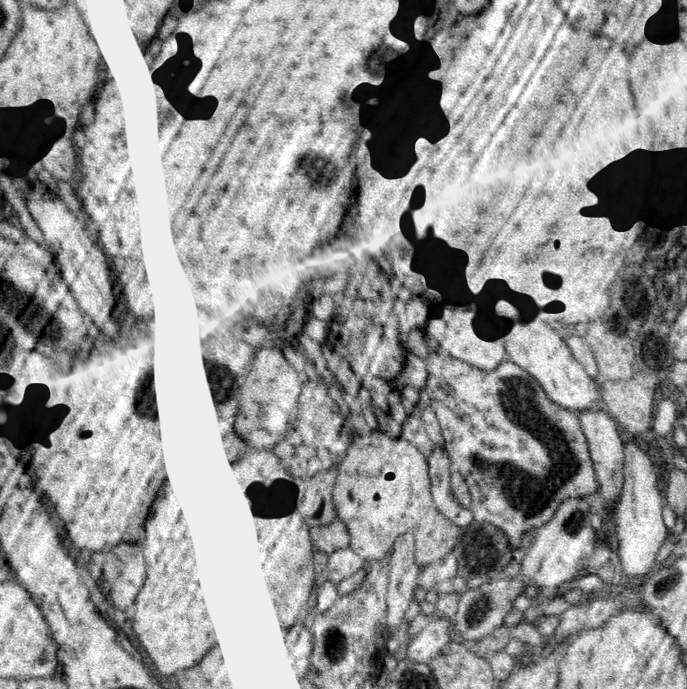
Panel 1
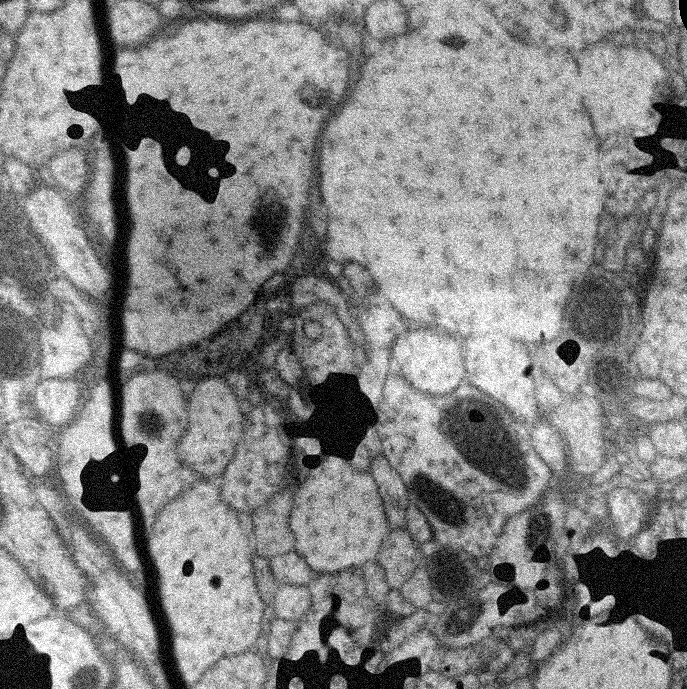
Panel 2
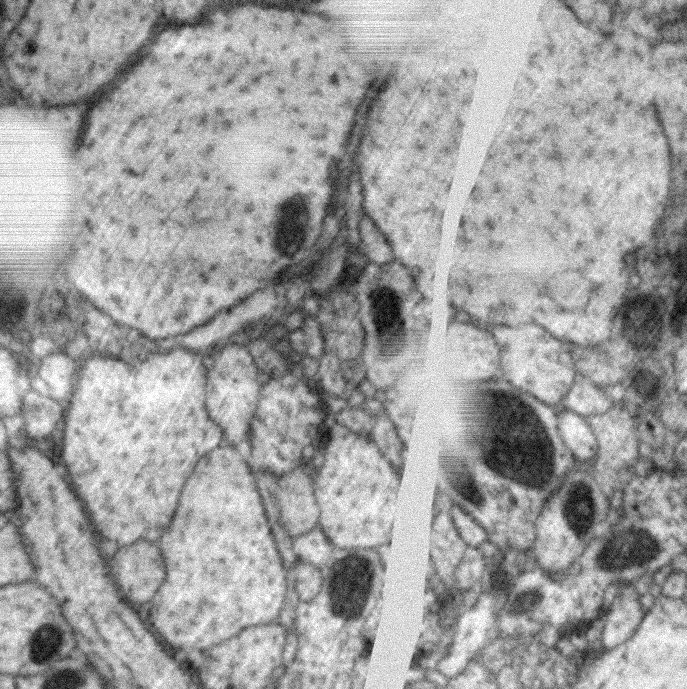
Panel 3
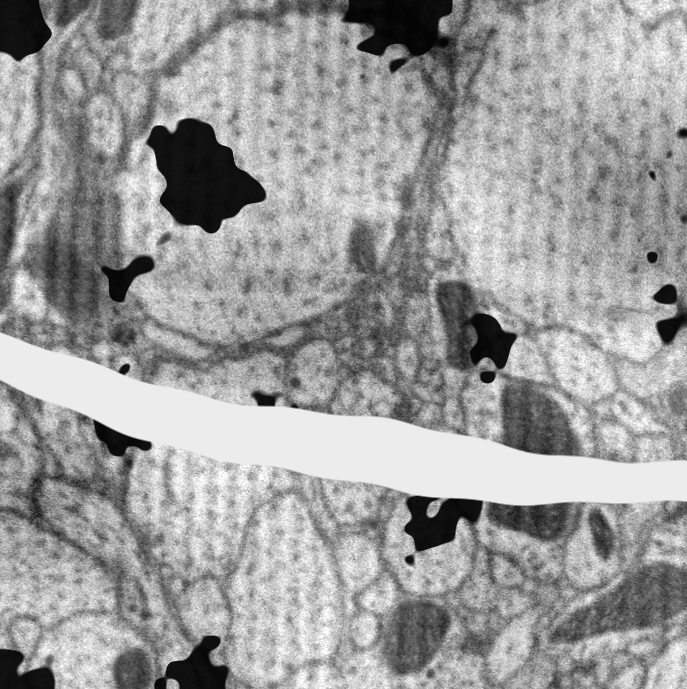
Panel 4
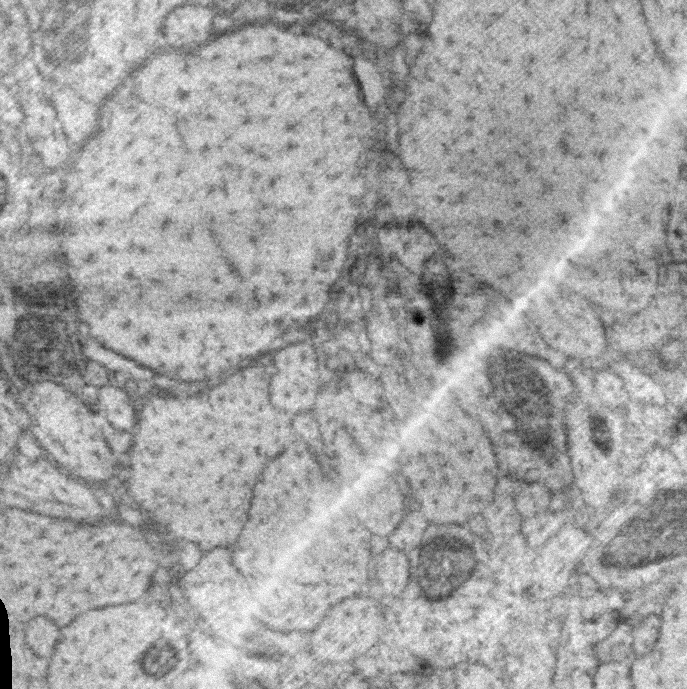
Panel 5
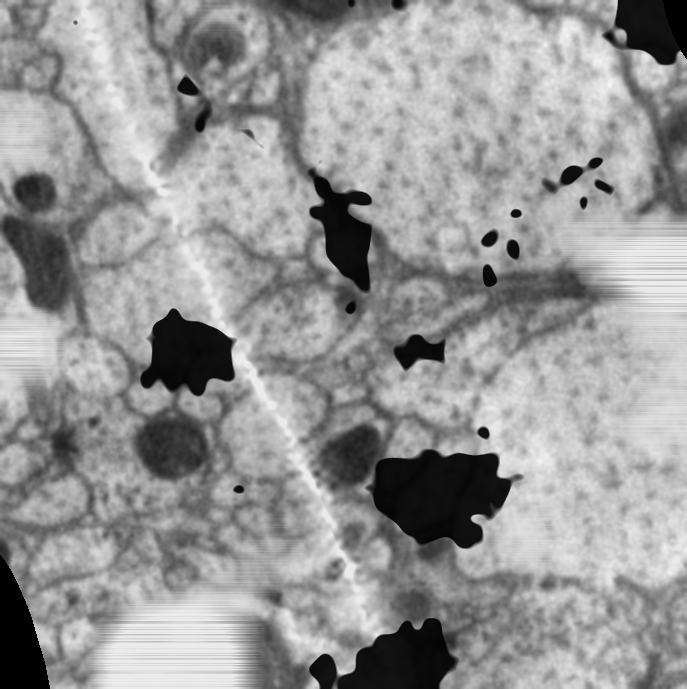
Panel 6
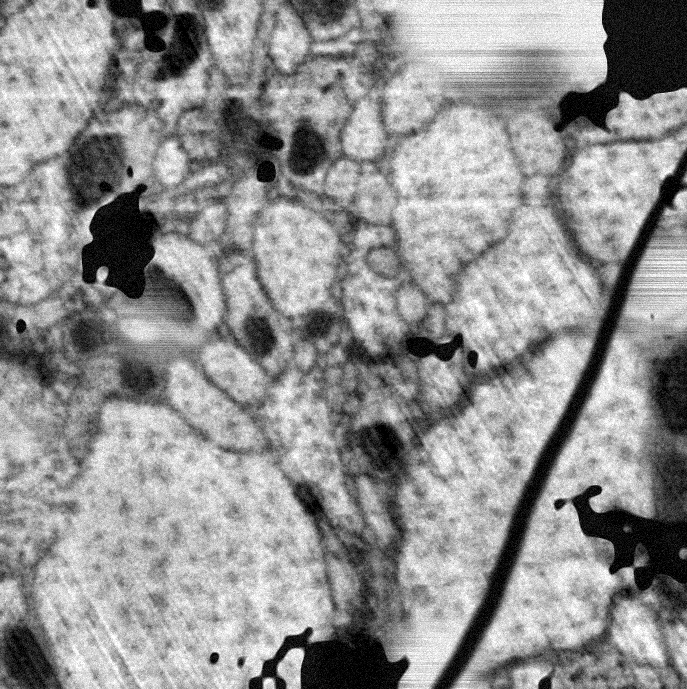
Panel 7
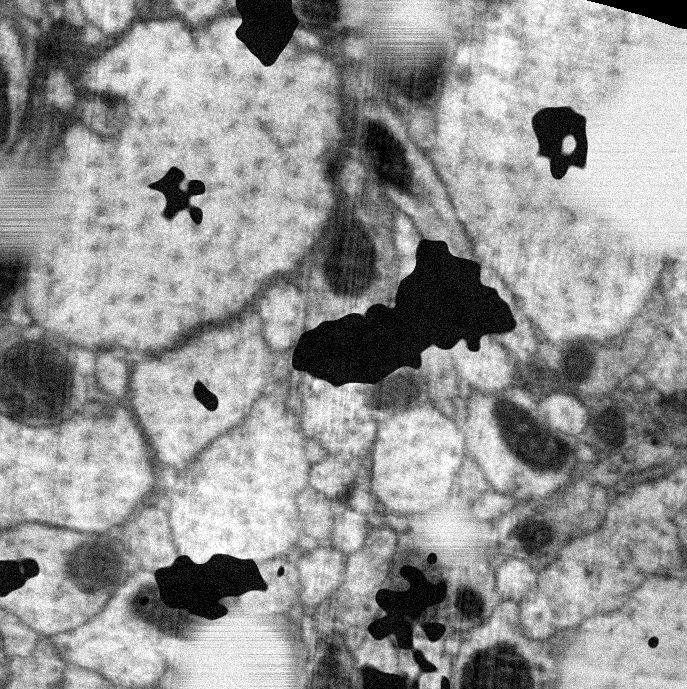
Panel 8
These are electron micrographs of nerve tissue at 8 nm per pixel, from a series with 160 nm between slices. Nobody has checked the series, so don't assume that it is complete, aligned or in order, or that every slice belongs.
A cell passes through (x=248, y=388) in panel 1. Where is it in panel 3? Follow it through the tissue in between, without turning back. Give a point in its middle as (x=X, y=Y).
(x=232, y=395)

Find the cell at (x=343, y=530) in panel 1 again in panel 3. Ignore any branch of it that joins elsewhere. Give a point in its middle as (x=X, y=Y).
(x=316, y=548)

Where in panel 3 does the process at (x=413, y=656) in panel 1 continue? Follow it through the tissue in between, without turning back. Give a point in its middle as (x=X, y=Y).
(x=477, y=626)

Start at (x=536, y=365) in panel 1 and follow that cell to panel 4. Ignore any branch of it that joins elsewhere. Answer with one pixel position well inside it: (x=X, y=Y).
(x=584, y=374)

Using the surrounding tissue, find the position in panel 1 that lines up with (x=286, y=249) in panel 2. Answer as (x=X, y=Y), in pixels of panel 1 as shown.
(x=333, y=223)

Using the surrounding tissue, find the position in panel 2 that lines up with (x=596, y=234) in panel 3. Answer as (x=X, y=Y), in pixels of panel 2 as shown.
(x=549, y=226)

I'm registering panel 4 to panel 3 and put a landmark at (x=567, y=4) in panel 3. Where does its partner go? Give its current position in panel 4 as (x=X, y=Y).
(x=614, y=7)

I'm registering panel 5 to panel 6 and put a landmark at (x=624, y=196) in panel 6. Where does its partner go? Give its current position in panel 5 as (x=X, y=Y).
(x=298, y=85)

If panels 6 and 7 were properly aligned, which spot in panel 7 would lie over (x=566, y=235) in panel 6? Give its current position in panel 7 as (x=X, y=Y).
(x=413, y=579)

